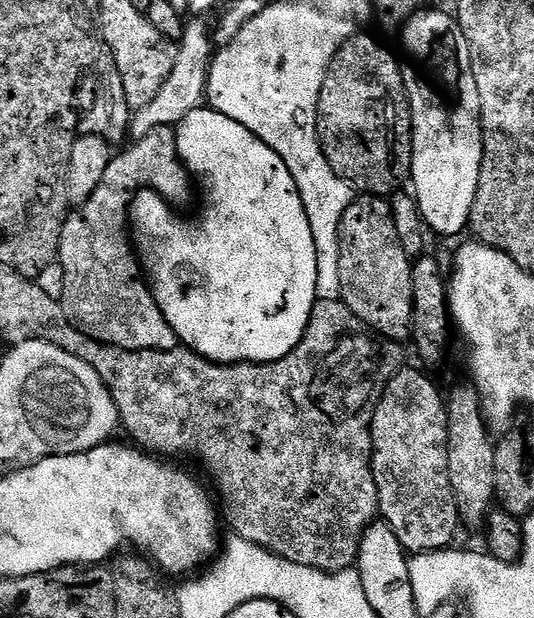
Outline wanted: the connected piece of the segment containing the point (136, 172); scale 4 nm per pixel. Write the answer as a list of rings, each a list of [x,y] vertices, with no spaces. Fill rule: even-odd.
[[[158,126],[150,130],[150,134],[139,137],[133,148],[125,150],[121,156],[113,155],[109,159],[106,170],[100,179],[100,185],[90,194],[84,204],[75,209],[76,212],[65,219],[60,234],[58,249],[58,265],[64,275],[64,285],[60,288],[58,303],[63,319],[86,334],[99,344],[108,344],[111,348],[121,348],[131,352],[154,350],[165,352],[177,347],[176,335],[170,325],[164,321],[156,299],[152,297],[149,285],[142,279],[138,267],[138,257],[130,243],[130,221],[126,215],[130,207],[130,197],[134,190],[156,190],[161,186],[164,176],[168,176],[168,184],[172,188],[184,188],[190,184],[188,169],[184,167],[176,152],[176,134],[172,128]]]

